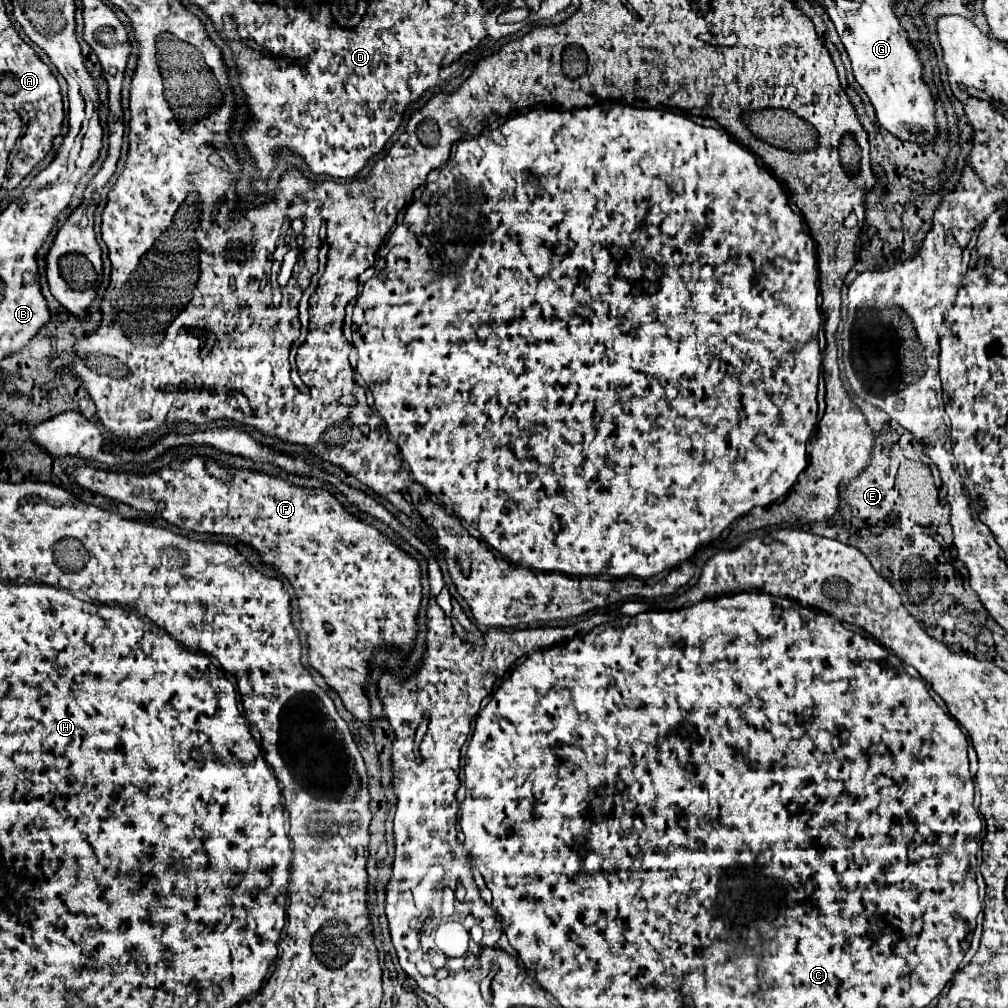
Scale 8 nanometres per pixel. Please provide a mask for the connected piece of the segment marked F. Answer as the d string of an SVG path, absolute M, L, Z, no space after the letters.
M192 458L184 464L170 464L150 476L128 476L122 472L104 472L82 466L74 472L74 478L90 492L124 502L142 512L160 514L166 522L178 528L228 534L236 536L244 544L250 544L266 564L276 566L294 586L302 612L302 628L310 644L310 666L316 668L324 676L326 684L338 692L354 718L366 724L370 722L368 698L364 694L368 660L374 650L384 644L394 644L408 654L416 638L416 616L422 600L422 586L420 566L414 558L396 548L374 526L354 518L328 490L302 490L278 478L250 470L230 470L226 476L214 476L206 470L202 458Z

